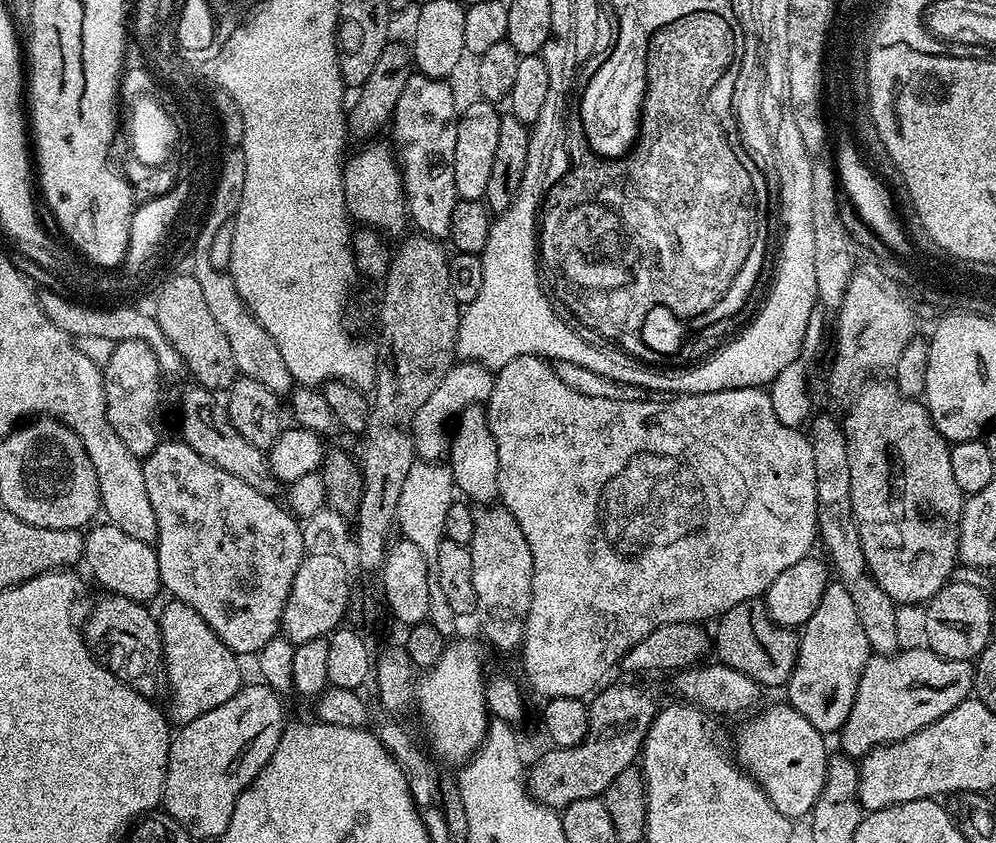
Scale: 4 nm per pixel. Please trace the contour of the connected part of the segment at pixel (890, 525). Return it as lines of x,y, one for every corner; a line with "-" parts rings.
876,378
865,383
855,396
842,427
848,438
852,513
856,515
868,571
897,606
923,605
944,589
958,567
960,519
966,494
954,482
950,470
950,444
933,426
927,407
919,399
903,396
895,383

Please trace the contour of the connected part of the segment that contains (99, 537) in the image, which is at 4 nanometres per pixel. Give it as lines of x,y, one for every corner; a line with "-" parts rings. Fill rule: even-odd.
107,522
93,523
84,538
83,559
86,564
88,560
93,578
111,595
141,602
152,602
156,595
161,595
155,547
146,542
138,542
138,538
130,538
130,534
126,534
126,530
118,530
118,526

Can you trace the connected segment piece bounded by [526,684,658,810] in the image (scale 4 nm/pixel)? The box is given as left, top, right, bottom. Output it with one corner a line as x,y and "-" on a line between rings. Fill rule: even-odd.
612,684
601,687
599,691
591,697
588,704
588,735
585,736
581,744
576,744
572,748
549,747
549,752
544,752
536,760
536,765
529,767
526,772
526,783
536,801
544,804
548,808
562,810
570,802
578,802
578,798
603,797
604,791
622,774
622,770
633,767
637,763
638,757
644,746
644,739
648,733
648,727
652,724
652,719
656,717
658,703
652,697
652,692
648,688
643,688
640,684

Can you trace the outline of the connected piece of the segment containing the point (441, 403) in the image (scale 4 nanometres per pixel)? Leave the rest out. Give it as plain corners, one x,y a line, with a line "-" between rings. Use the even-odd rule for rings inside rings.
472,361
455,363
444,375
438,389
419,407
418,414
412,420
411,434
413,448
417,457
423,461
441,461
449,449
448,420
455,419
461,411
470,405
485,403
492,393
493,375
487,368

